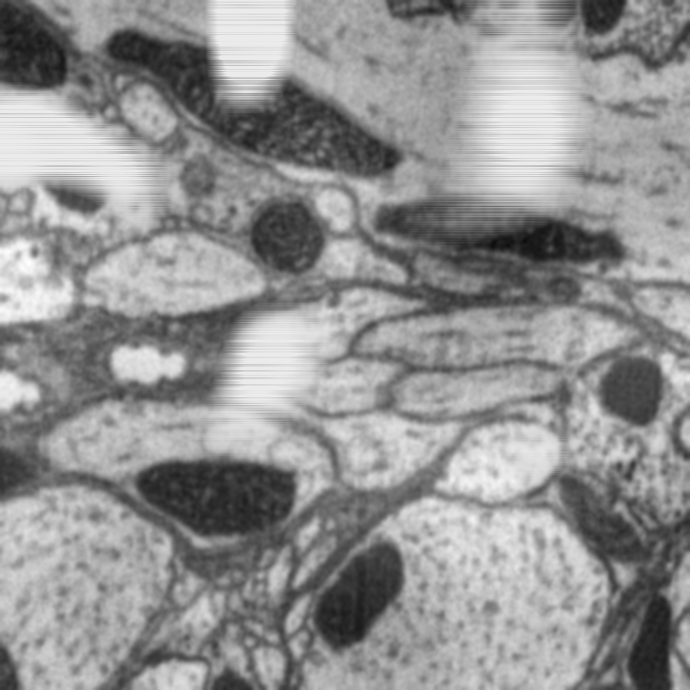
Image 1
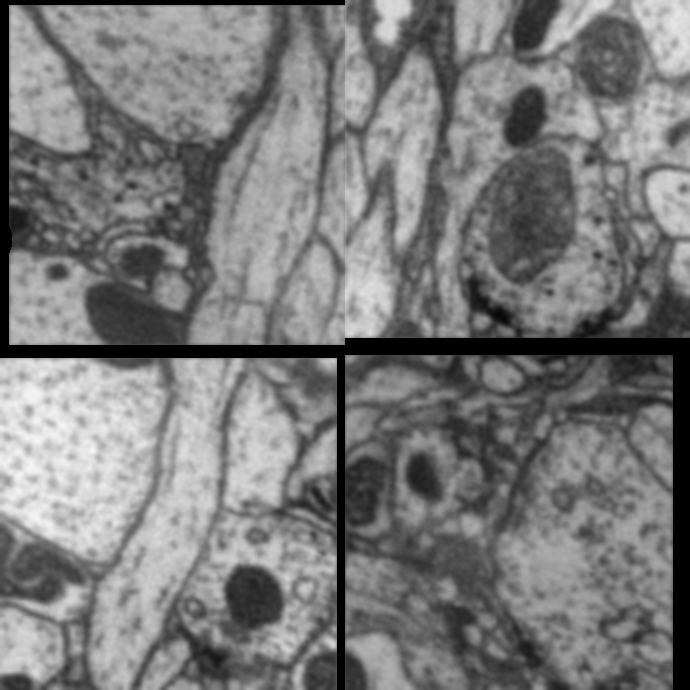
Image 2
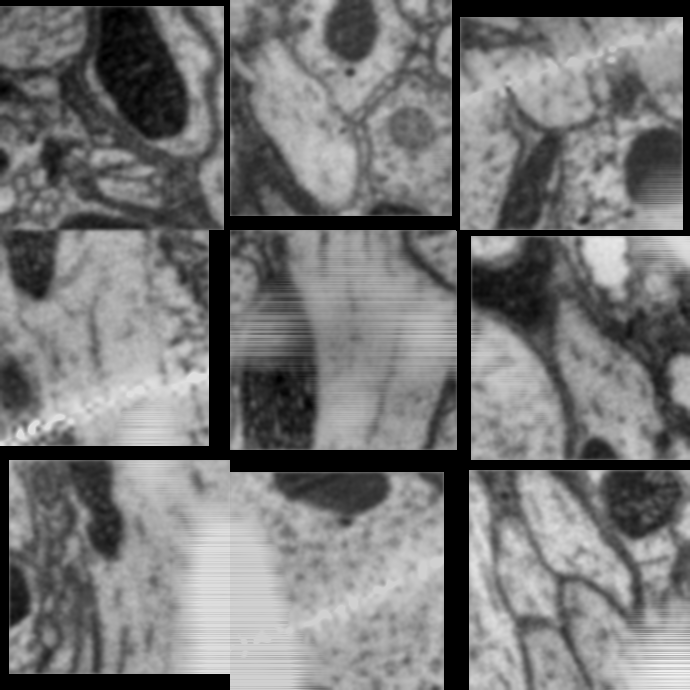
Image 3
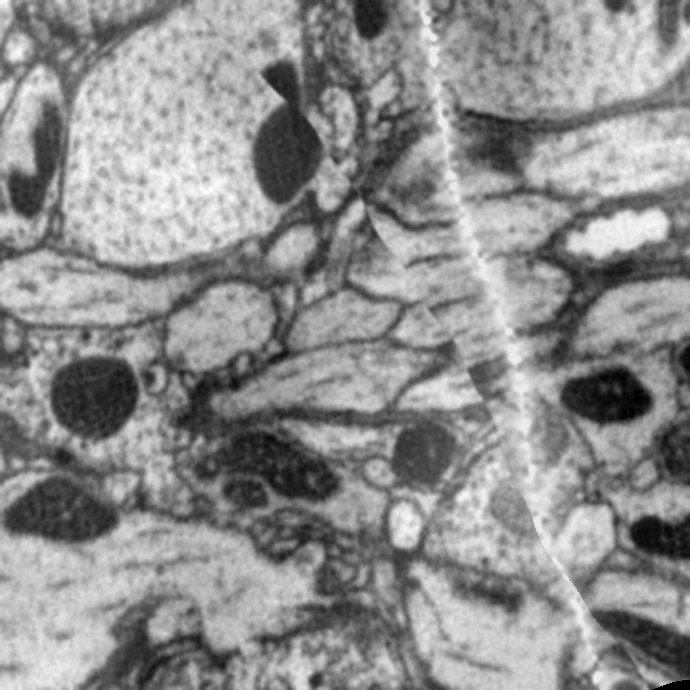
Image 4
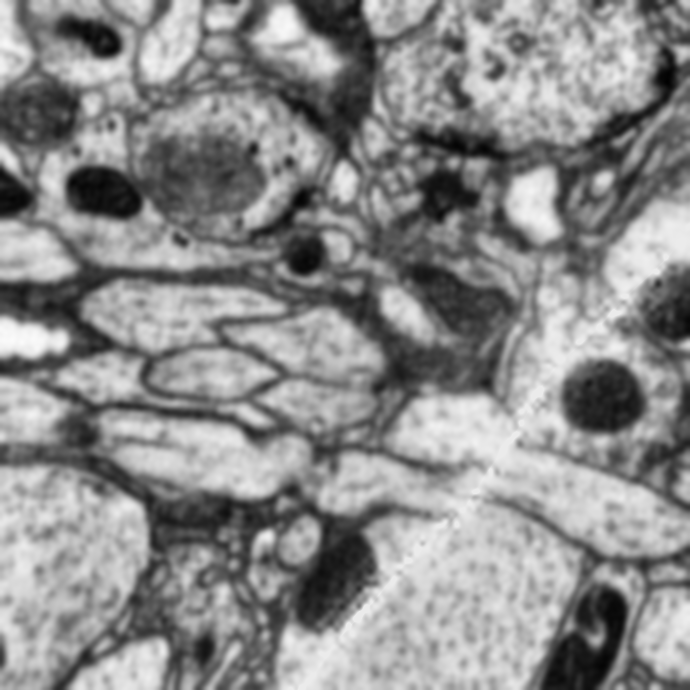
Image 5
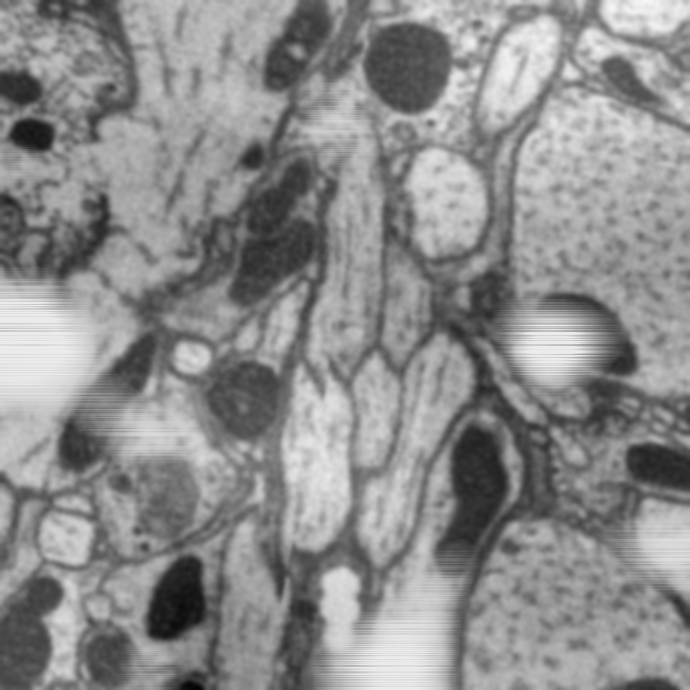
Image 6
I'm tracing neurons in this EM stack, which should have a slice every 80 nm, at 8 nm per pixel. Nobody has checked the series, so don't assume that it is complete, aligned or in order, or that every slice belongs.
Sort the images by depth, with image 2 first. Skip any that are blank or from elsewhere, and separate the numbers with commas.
2, 5, 4, 6, 3, 1

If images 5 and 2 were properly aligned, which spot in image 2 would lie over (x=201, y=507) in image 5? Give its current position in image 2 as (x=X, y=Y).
(x=212, y=196)

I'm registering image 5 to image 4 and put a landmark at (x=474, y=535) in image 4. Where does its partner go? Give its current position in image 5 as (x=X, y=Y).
(x=281, y=161)

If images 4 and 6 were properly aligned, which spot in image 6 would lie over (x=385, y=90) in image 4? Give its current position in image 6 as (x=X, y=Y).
(x=571, y=453)

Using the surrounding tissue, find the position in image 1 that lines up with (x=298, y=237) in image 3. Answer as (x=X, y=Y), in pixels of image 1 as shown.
(x=131, y=23)

